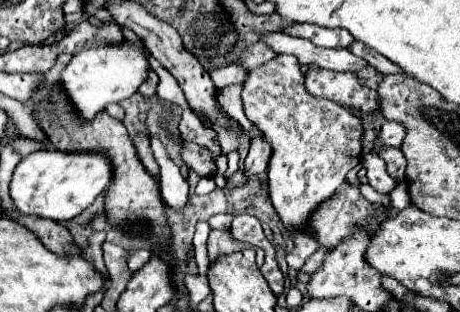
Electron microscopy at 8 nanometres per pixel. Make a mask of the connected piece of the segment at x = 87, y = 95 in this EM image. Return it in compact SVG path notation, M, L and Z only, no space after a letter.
M124 41L118 45L96 45L92 49L86 49L70 59L66 69L60 75L58 87L66 93L66 97L72 101L76 115L82 121L92 121L96 113L104 111L108 103L120 103L128 97L132 97L138 87L148 77L148 61L140 47L132 41Z

